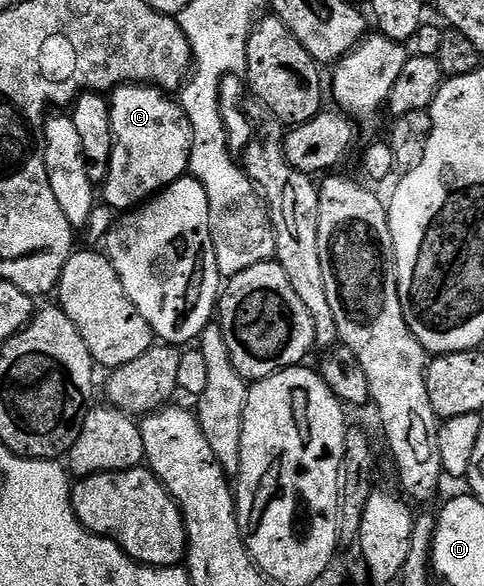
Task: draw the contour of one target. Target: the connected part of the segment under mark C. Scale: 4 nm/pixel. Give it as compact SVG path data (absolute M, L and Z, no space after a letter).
M120 85L110 93L112 114L112 154L108 160L108 174L102 188L103 204L117 211L131 211L143 206L144 202L155 197L161 189L177 181L189 172L188 164L192 154L192 128L186 111L175 96L154 85Z

